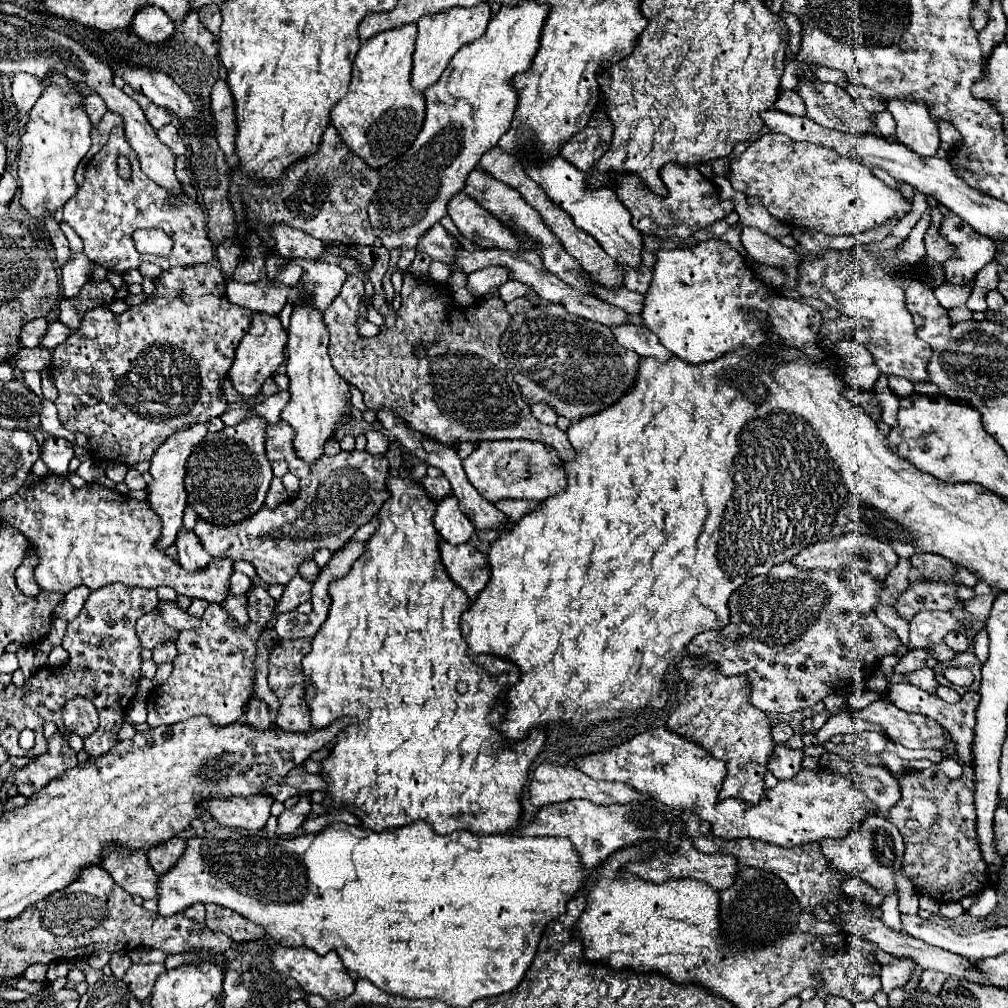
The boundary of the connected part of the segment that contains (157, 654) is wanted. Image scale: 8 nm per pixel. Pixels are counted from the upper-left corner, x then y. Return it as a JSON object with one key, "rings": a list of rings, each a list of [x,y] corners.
{"rings":[[[166,641],[166,643],[154,647],[152,659],[156,661],[156,665],[160,665],[164,661],[174,661],[174,657],[176,657],[176,641]]]}

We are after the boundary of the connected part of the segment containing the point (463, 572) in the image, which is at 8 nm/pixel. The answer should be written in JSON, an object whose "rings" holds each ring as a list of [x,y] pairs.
{"rings":[[[440,541],[440,555],[448,575],[474,601],[490,577],[484,555],[470,543],[452,545],[448,541]]]}

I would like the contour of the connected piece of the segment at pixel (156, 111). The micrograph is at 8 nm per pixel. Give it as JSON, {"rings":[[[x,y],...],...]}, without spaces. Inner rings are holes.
{"rings":[[[126,85],[126,87],[124,87],[124,91],[126,91],[134,101],[138,101],[138,105],[142,107],[142,111],[144,111],[146,119],[154,125],[154,129],[160,129],[160,125],[166,125],[168,121],[172,121],[170,113],[168,113],[164,107],[154,105],[154,103],[152,103],[152,101],[148,101],[142,93],[136,93],[130,85]]]}

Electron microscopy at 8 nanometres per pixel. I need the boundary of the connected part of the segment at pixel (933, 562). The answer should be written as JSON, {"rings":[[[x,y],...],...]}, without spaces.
{"rings":[[[914,553],[910,557],[912,565],[922,573],[922,577],[932,577],[932,573],[936,573],[936,577],[948,577],[948,573],[952,573],[954,565],[952,561],[948,561],[946,557],[942,555],[936,555],[936,553]]]}

